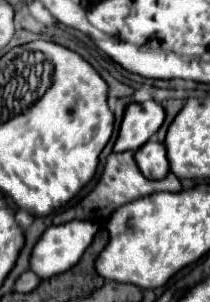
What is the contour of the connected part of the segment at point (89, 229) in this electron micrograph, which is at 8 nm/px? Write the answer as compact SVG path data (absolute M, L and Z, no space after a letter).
M71 220L47 228L33 248L31 270L41 278L51 278L73 268L93 242L95 232L97 224L89 220Z

